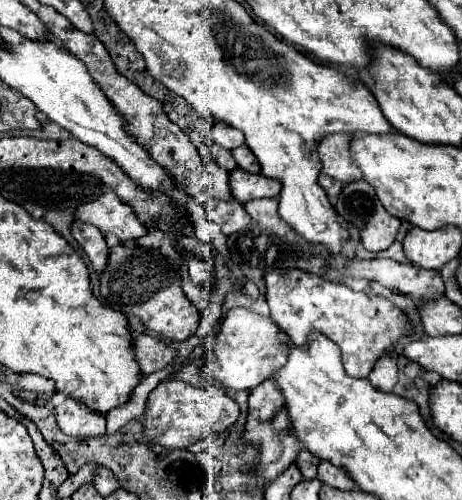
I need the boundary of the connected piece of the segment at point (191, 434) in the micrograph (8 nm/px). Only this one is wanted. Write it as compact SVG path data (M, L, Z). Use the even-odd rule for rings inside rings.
M161 381L147 399L143 417L143 435L169 449L187 449L199 439L207 439L213 433L223 433L239 417L239 405L219 387L193 387L183 381Z

